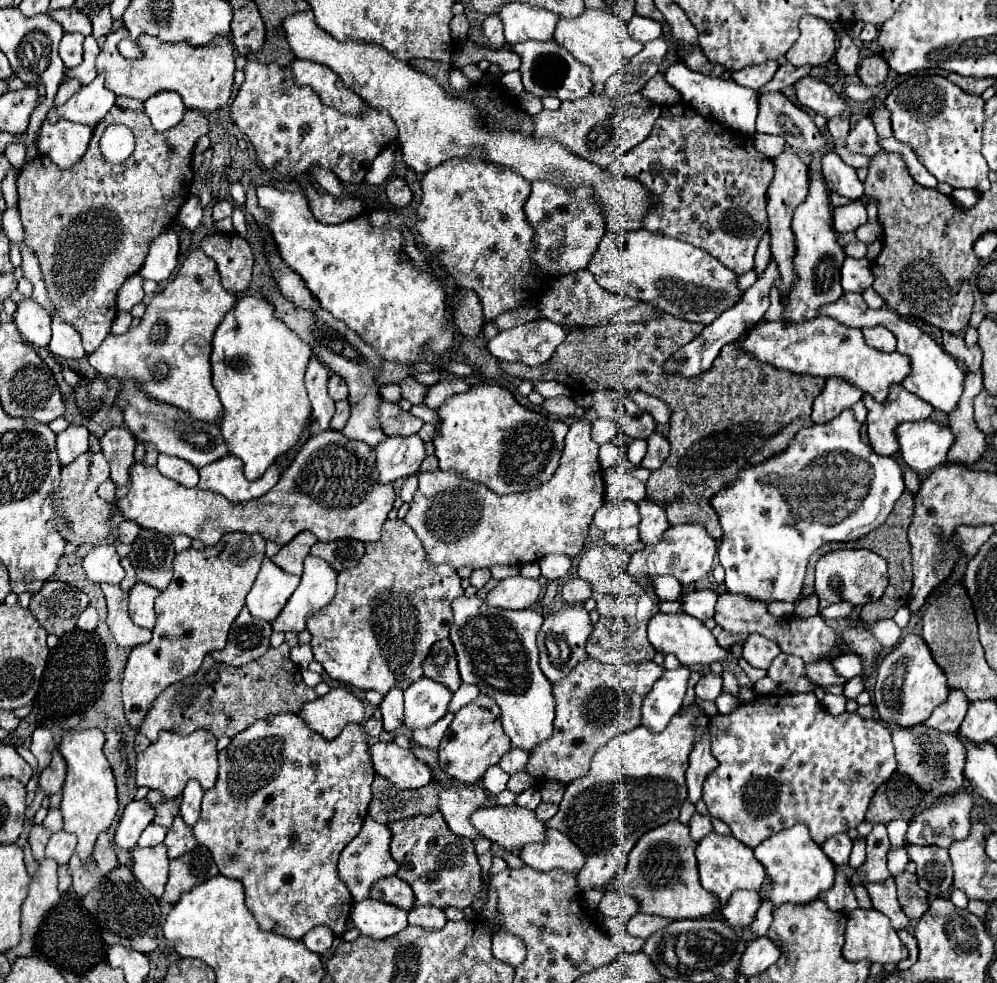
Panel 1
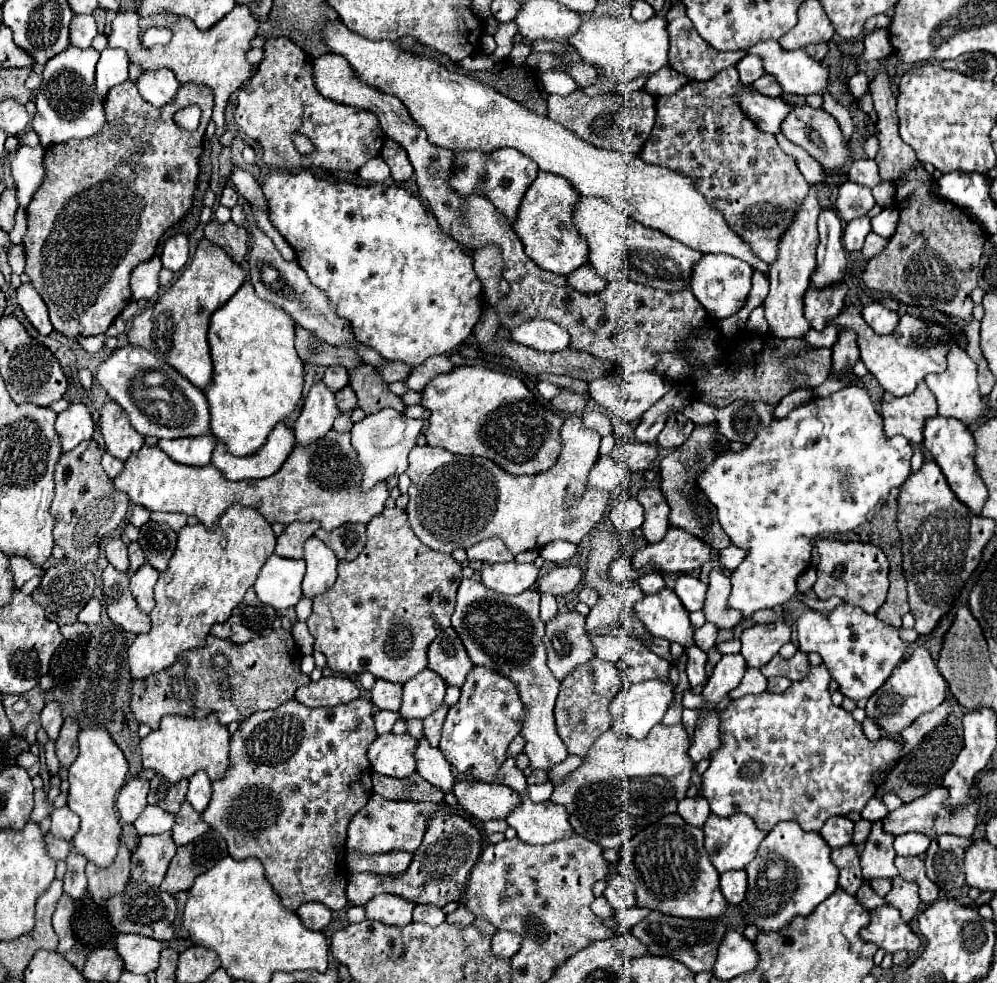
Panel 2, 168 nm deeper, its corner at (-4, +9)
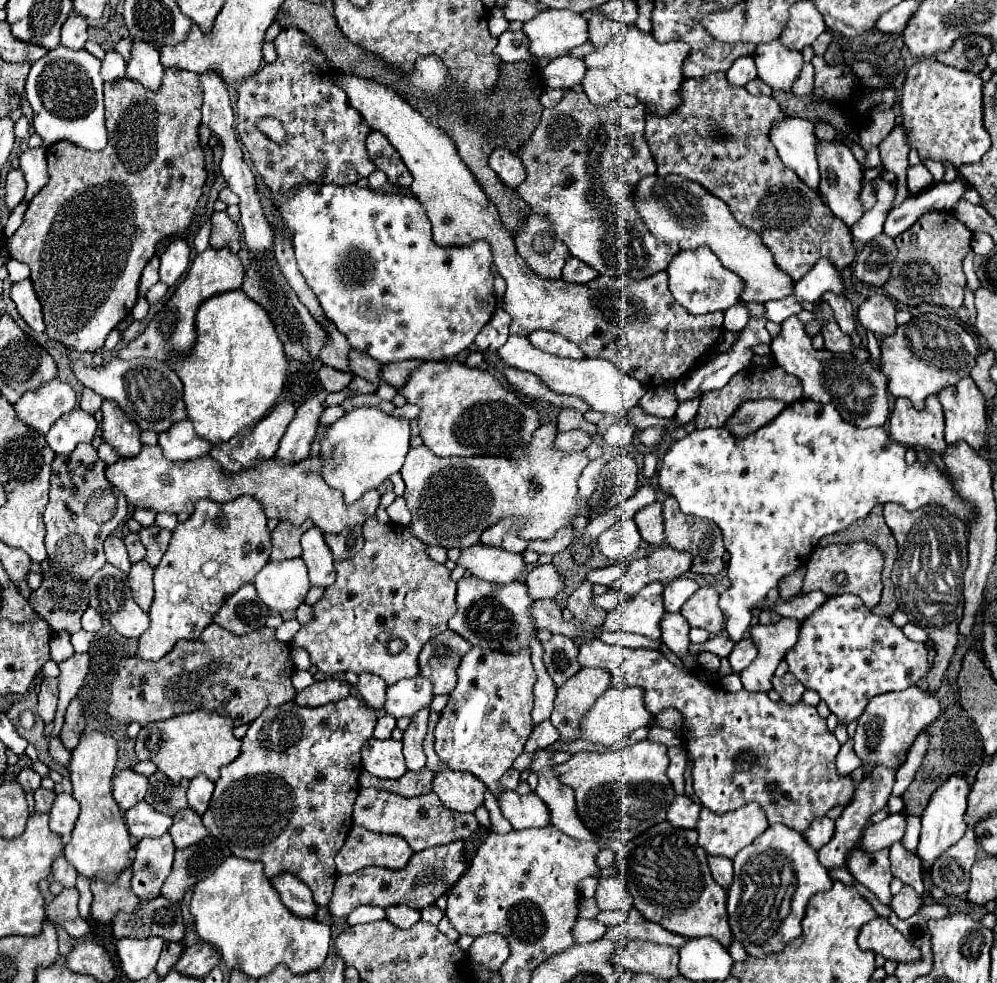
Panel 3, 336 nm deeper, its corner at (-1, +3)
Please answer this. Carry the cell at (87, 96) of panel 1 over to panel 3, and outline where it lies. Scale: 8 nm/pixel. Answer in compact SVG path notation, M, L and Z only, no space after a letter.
M107 52L107 56L103 58L101 76L103 76L103 80L123 78L125 76L125 60L123 60L123 56L117 54L117 52Z

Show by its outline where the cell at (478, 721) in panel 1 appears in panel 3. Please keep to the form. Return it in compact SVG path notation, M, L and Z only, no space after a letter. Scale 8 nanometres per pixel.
M471 646L461 658L457 668L457 686L449 694L449 702L443 708L437 730L435 730L435 752L441 762L451 770L471 772L499 798L499 778L511 768L513 760L523 752L523 746L533 730L531 710L533 710L533 684L537 676L531 664L531 648L523 648L517 654L507 654L499 650L483 650L481 646Z

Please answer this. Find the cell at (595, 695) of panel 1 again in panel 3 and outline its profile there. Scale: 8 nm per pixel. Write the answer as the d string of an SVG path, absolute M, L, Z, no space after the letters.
M581 668L573 678L557 688L551 722L561 732L559 742L573 742L579 738L579 722L589 706L593 706L595 698L609 688L609 678L611 676L605 670Z

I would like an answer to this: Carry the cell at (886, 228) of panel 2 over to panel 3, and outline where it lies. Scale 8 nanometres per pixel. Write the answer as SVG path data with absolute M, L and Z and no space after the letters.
M955 180L951 184L943 184L943 182L931 184L923 192L913 194L903 204L891 208L887 214L883 232L895 238L903 234L909 226L913 226L923 214L929 214L933 210L949 212L963 198L963 192L965 192L963 180Z

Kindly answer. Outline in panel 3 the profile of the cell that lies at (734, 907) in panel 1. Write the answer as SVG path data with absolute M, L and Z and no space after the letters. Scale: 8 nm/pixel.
M709 854L709 870L711 870L711 876L713 880L723 886L725 890L729 890L731 886L731 878L733 878L733 864L729 858L723 858L723 856L711 856Z

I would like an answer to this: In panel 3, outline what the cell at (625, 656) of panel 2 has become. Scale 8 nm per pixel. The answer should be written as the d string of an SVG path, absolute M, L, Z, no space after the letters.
M599 638L591 640L591 642L585 642L583 646L579 646L579 662L581 666L593 666L593 668L603 668L611 674L611 686L613 688L627 688L627 686L639 686L645 690L645 706L647 710L651 710L653 716L661 714L663 710L667 708L675 708L681 712L683 716L683 726L681 726L681 734L683 738L687 738L687 752L689 752L689 758L693 762L693 770L691 770L691 776L693 776L693 790L697 794L697 798L701 800L701 804L717 814L723 814L727 810L735 810L739 806L743 806L743 802L751 802L751 800L757 800L765 814L767 814L767 820L769 824L785 824L793 830L799 830L801 834L807 830L807 826L819 818L819 816L825 816L829 808L837 806L837 804L847 804L851 800L851 794L853 794L853 780L851 778L845 778L845 776L839 776L837 770L835 770L835 756L841 748L841 744L837 742L837 738L833 734L829 734L827 726L825 726L825 720L817 714L817 710L813 706L807 706L803 702L795 704L795 706L787 706L785 702L771 702L767 694L759 692L759 694L751 694L747 690L741 690L741 692L725 692L721 688L719 682L715 680L709 680L709 682L703 682L701 680L701 668L685 668L685 666L677 666L673 662L669 662L659 650L651 650L651 648L625 648L625 646L611 646L611 644L603 644Z

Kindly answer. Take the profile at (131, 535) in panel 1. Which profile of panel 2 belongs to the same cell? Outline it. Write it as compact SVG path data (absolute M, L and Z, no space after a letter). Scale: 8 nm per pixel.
M134 506L132 516L130 516L130 524L136 526L136 528L140 528L142 524L148 522L148 518L150 518L150 512L148 512L146 508L142 508L142 506Z

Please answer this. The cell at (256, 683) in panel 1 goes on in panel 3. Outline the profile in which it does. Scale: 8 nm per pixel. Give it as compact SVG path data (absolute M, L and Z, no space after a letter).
M211 622L197 640L179 640L175 648L157 662L141 660L139 656L123 658L109 682L111 696L107 712L121 724L139 722L141 726L147 726L149 722L165 720L183 712L203 708L223 716L231 716L235 726L251 724L267 706L281 706L295 698L297 690L291 684L291 674L293 664L289 660L289 644L279 642L275 638L275 630L263 626L263 630L255 630L245 636L235 636L219 624Z

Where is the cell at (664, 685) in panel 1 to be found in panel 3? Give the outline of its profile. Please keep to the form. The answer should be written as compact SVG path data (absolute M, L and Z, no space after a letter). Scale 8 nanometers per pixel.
M607 688L607 692L603 692L595 704L591 706L591 710L585 714L585 718L581 720L583 724L579 726L581 732L581 740L591 742L591 744L599 744L599 746L615 746L619 744L625 736L629 736L635 728L647 726L649 720L653 716L647 712L647 708L643 706L643 690L639 688Z

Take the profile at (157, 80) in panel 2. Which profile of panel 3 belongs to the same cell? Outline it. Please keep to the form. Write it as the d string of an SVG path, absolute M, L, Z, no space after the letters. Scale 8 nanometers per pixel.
M133 40L131 58L127 62L127 78L143 82L143 86L155 90L163 78L163 64L159 62L159 50L143 40Z

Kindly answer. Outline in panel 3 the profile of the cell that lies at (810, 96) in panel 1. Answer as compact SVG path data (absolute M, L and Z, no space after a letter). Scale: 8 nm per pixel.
M779 40L759 44L755 50L759 78L773 90L791 90L793 80L803 68L803 56L797 50L785 48Z

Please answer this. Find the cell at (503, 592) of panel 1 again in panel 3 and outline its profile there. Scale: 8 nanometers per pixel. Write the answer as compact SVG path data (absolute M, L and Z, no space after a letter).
M481 542L461 548L461 556L457 564L469 570L477 578L483 578L487 582L499 582L499 584L519 580L525 568L521 554L499 550L495 546L487 546Z

